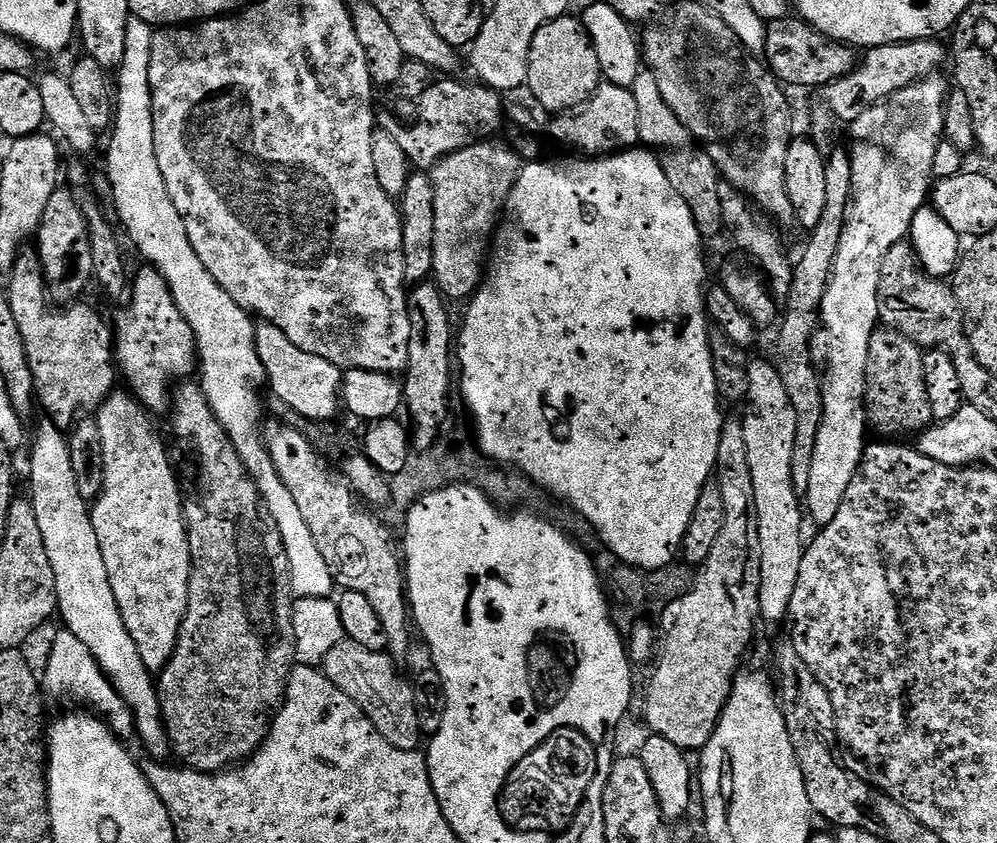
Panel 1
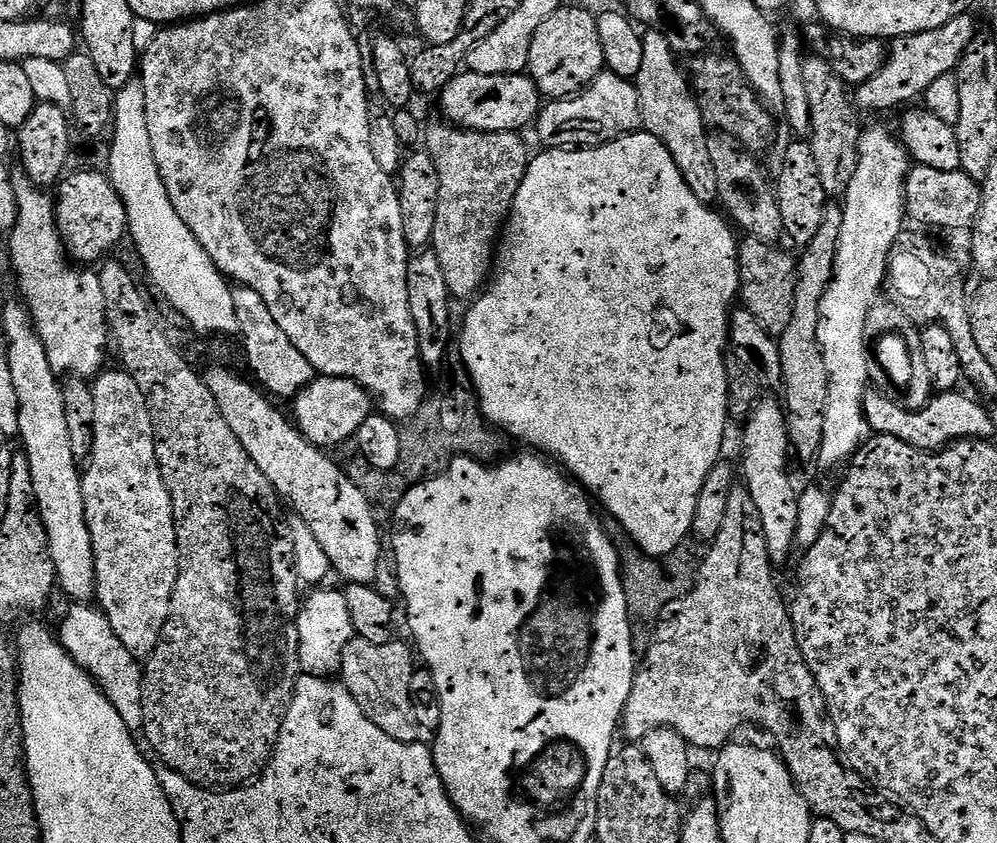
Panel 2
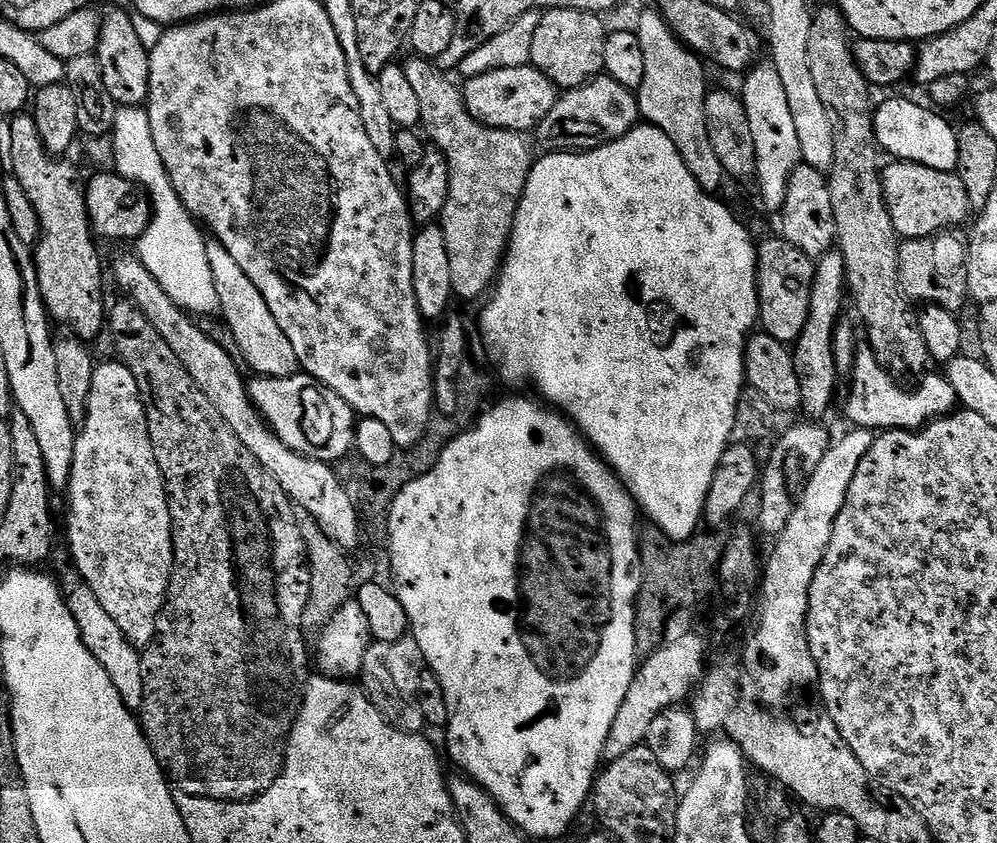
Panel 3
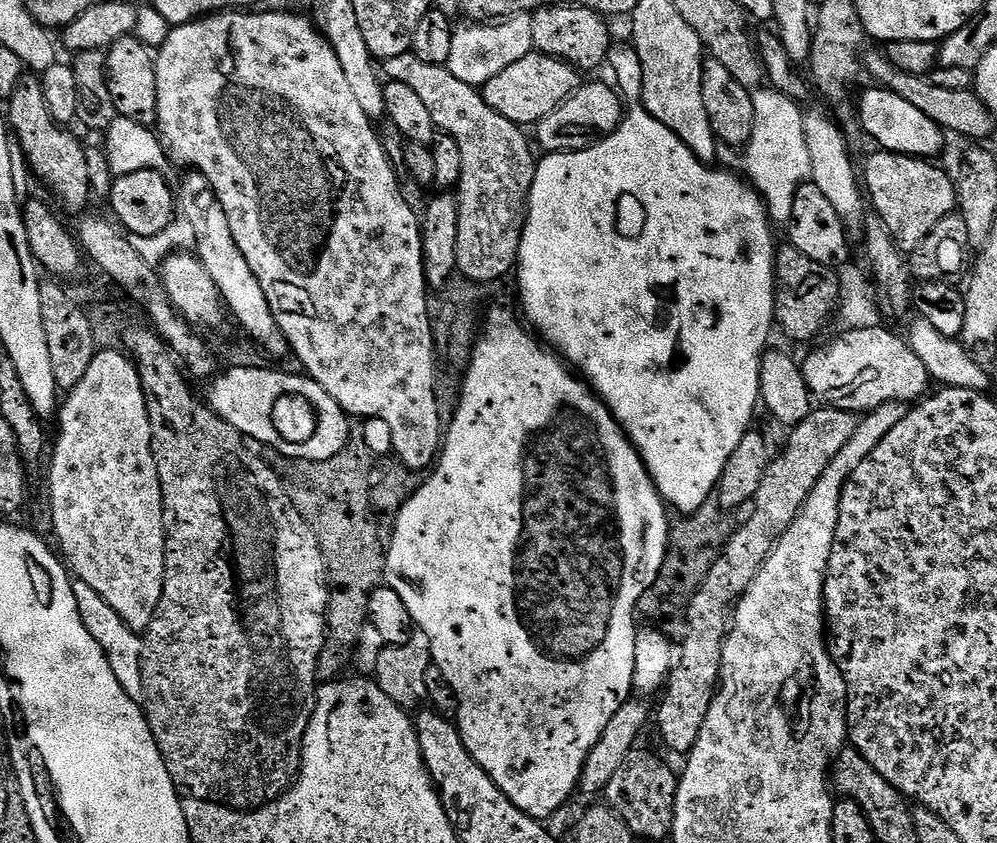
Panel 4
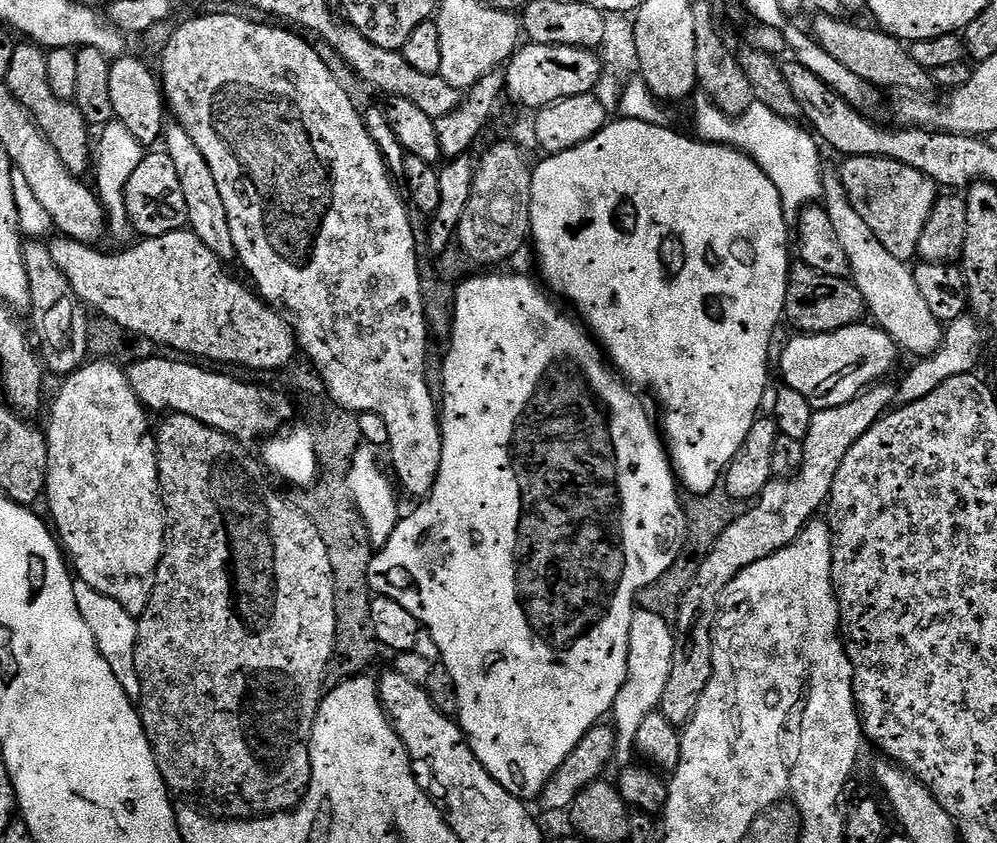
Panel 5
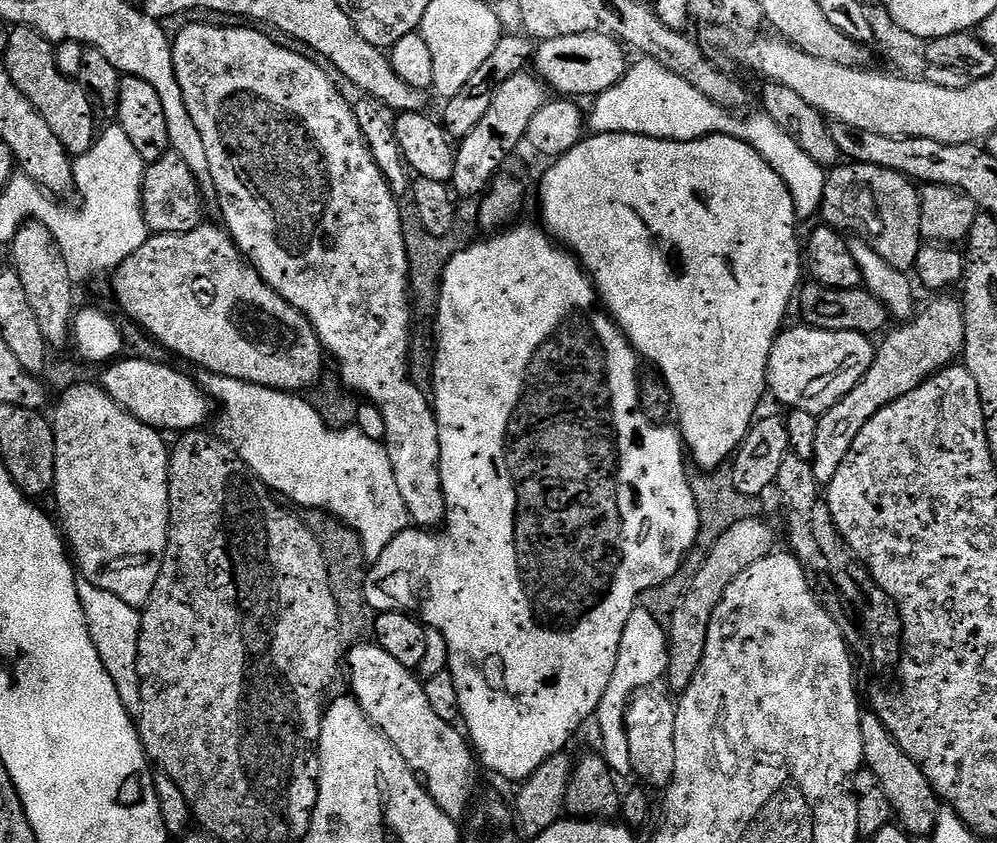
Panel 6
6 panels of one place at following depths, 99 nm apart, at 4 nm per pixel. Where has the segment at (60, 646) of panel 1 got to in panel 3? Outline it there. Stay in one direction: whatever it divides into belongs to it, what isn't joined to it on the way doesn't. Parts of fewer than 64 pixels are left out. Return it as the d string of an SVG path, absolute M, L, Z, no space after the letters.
M87 586L79 587L72 593L69 591L66 599L74 622L78 622L82 642L86 646L86 650L90 650L90 654L94 654L94 658L98 658L98 662L102 662L102 670L106 670L106 674L110 674L110 682L114 682L114 686L118 686L118 694L122 698L122 702L128 709L138 712L144 701L145 692L145 683L142 682L141 653L126 638L126 634L122 634L118 622L114 622L114 618L110 618L110 614L106 614L106 609L103 608L102 602L98 602L94 590L90 590Z

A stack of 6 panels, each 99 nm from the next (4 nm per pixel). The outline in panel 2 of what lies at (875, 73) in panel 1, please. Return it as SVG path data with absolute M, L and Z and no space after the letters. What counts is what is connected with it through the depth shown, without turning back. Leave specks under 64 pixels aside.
M965 14L954 18L950 22L946 22L946 26L942 26L938 30L926 30L925 32L919 32L913 36L897 36L895 40L891 41L890 47L888 48L888 58L885 60L882 70L878 70L878 74L874 78L870 78L870 82L865 84L857 84L854 88L854 103L861 113L867 114L867 112L888 112L891 108L900 108L903 109L905 106L903 104L908 104L911 100L919 101L923 97L926 90L930 90L931 84L937 80L937 78L942 78L942 74L950 74L951 72L956 71L956 67L960 65L960 59L962 54L966 54L966 50L970 46L970 42L974 39L977 39L978 32L976 32L976 20L972 17L972 14Z

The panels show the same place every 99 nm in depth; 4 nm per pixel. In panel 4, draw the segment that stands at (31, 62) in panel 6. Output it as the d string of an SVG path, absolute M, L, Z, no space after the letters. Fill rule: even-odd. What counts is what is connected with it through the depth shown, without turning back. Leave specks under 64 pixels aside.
M25 74L20 78L20 85L6 101L8 107L7 123L15 143L24 151L28 159L27 167L31 175L36 176L52 188L52 192L69 208L80 214L88 204L88 195L92 192L92 168L88 165L88 156L80 145L80 140L65 125L60 124L50 114L50 106L46 106L46 94L42 94L40 76ZM20 143L20 144L19 144ZM32 167L32 168L31 168ZM36 175L36 176L35 176ZM84 208L84 209L83 209Z

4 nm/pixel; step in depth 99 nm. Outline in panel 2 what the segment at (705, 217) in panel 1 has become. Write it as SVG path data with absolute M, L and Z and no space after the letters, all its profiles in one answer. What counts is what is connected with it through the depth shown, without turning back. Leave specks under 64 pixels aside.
M651 30L643 33L642 67L634 79L638 90L638 102L640 103L640 123L643 131L650 133L662 146L670 150L678 170L682 172L682 178L690 190L694 190L694 198L698 198L704 204L712 206L718 200L718 177L714 175L714 162L710 162L710 150L708 149L709 129L702 118L702 110L698 106L689 77L680 69L681 61L677 53L673 52L670 42L660 32Z

